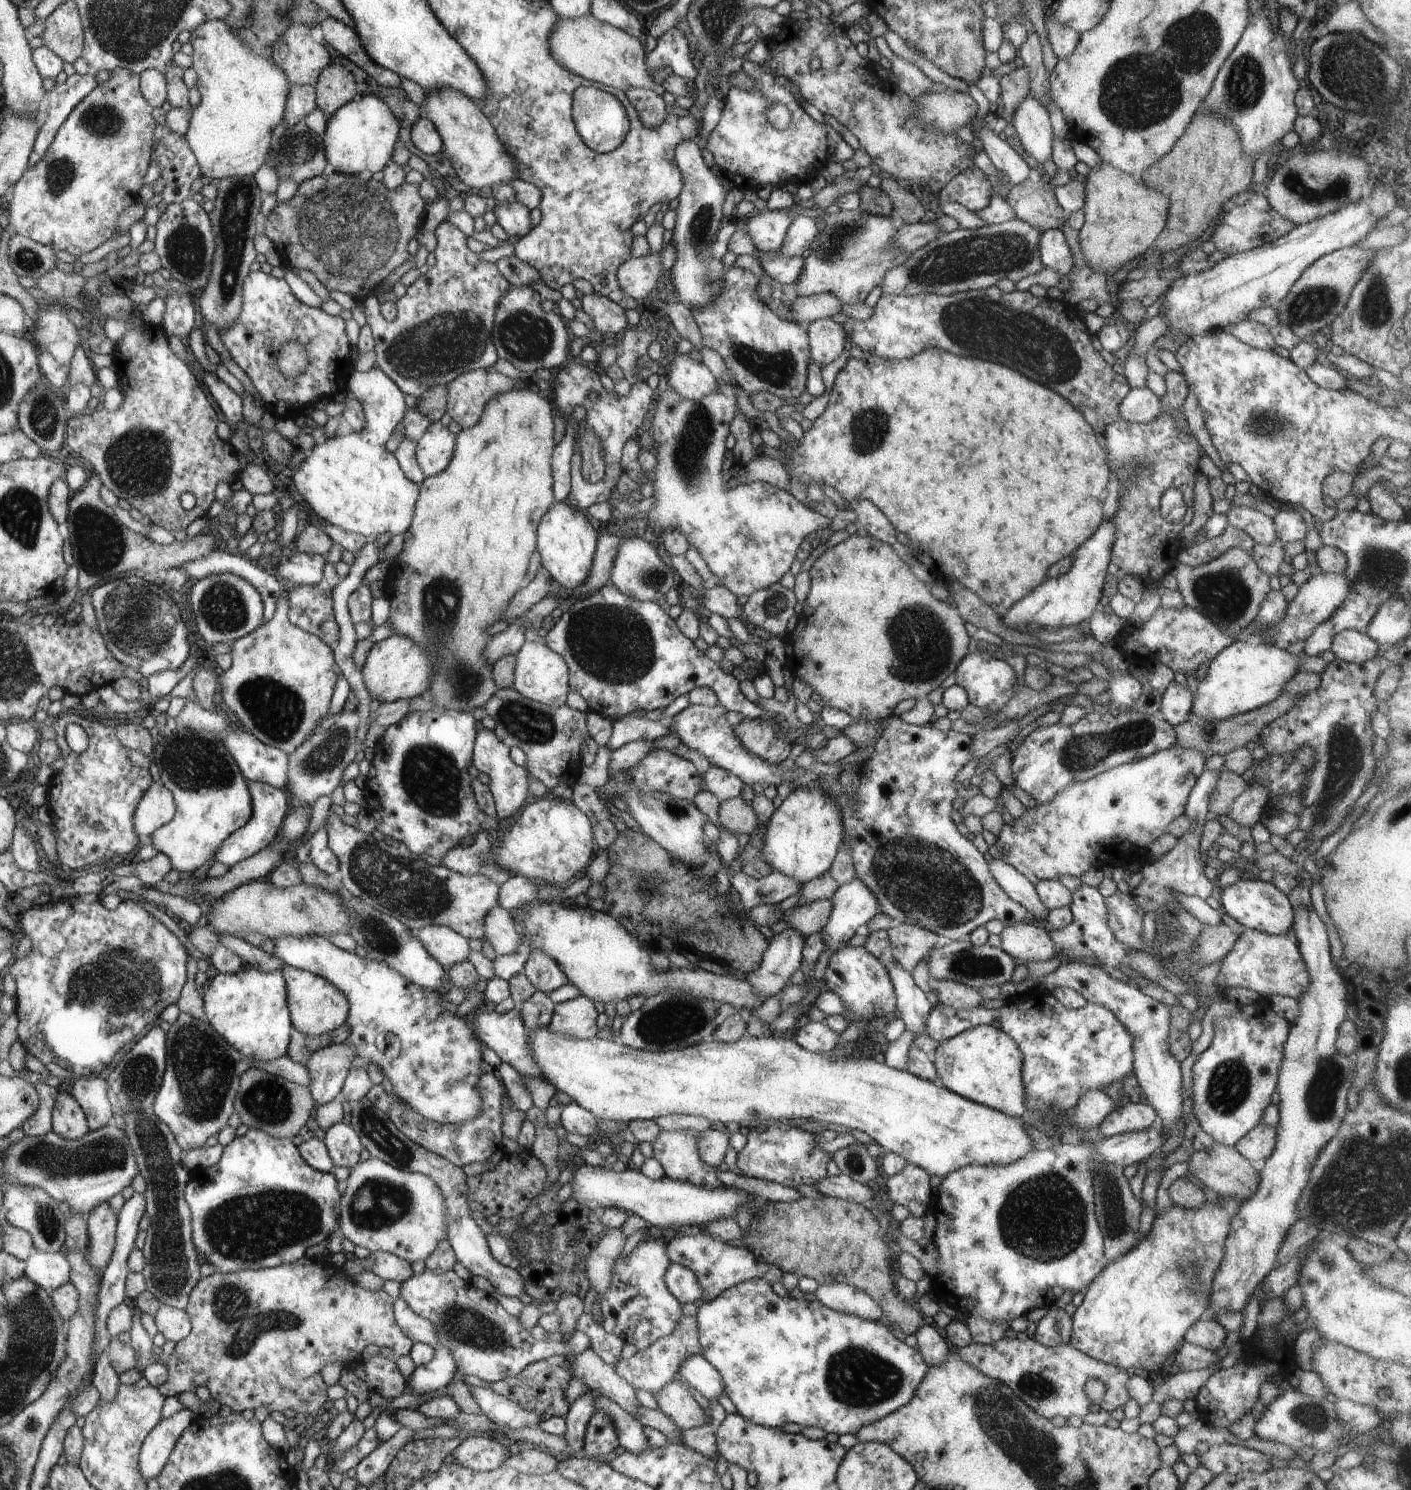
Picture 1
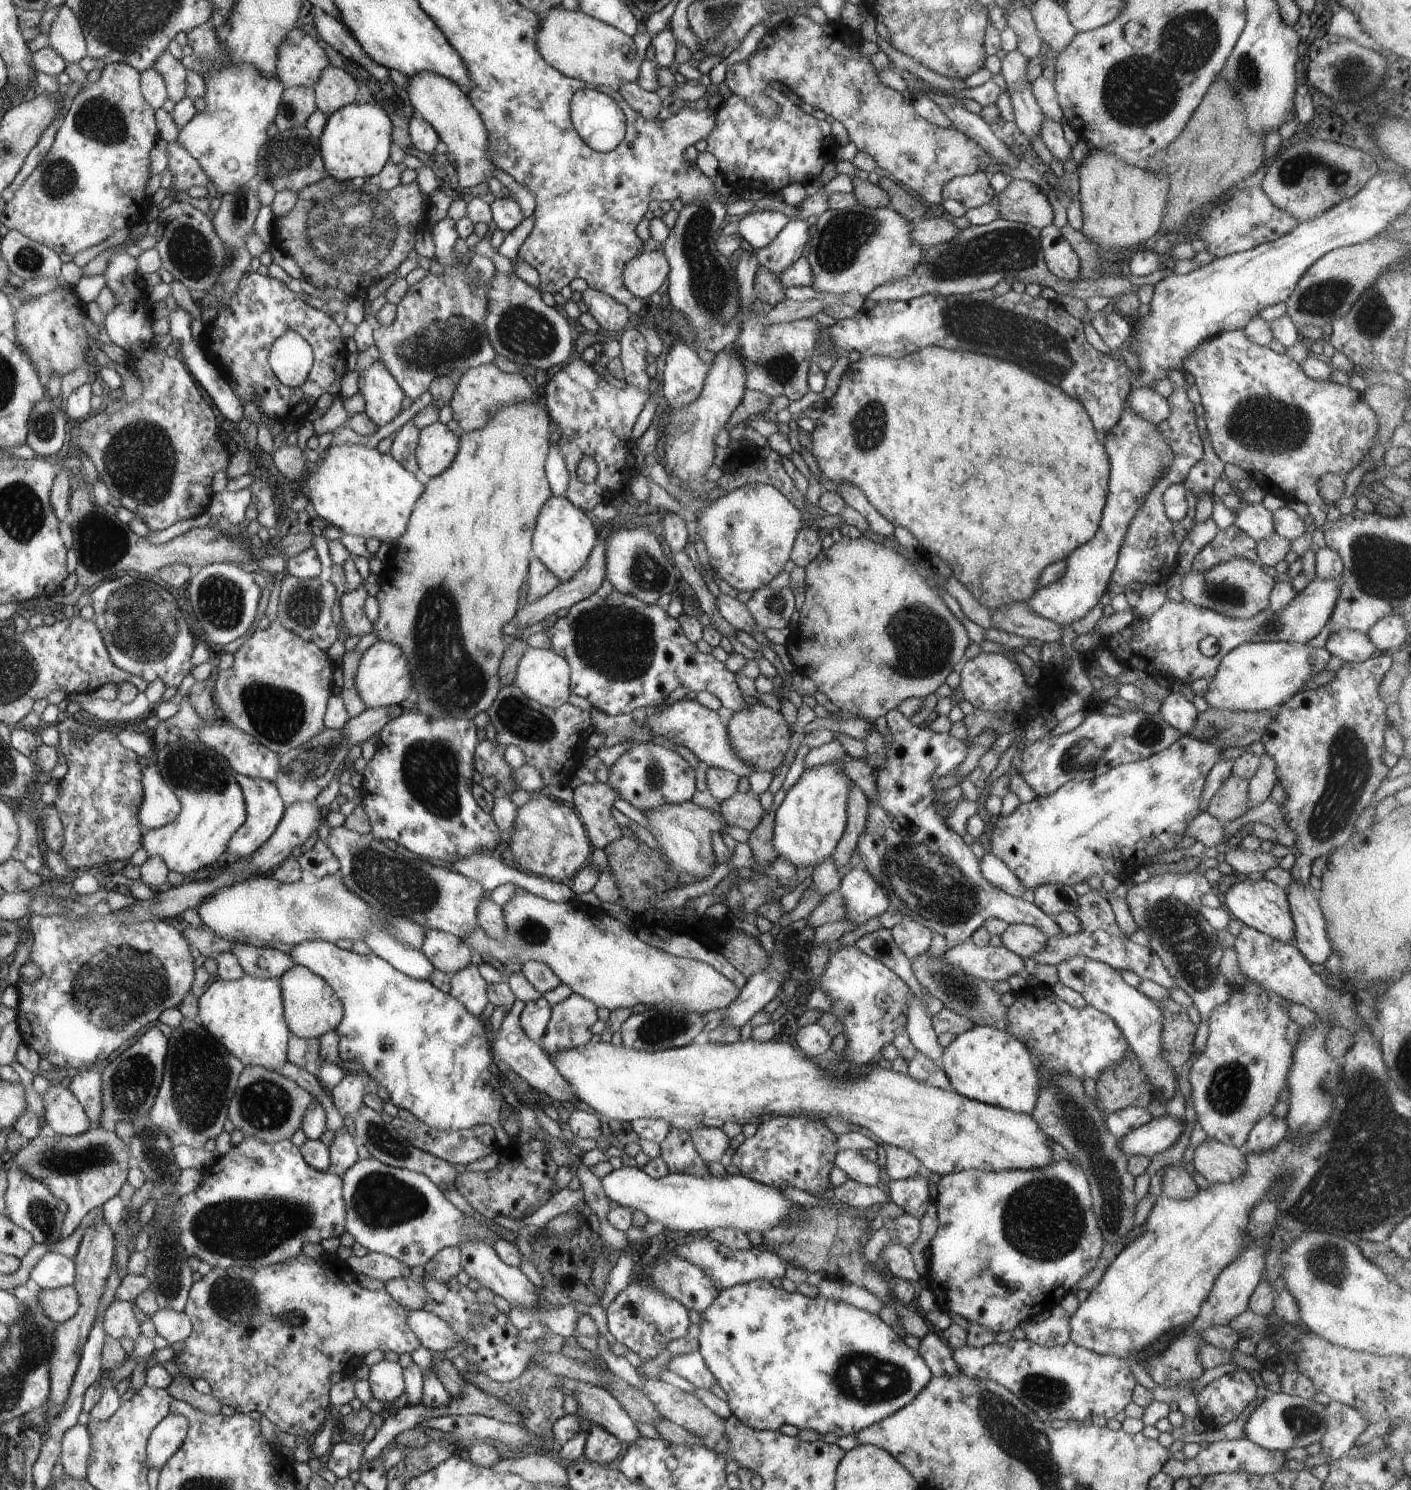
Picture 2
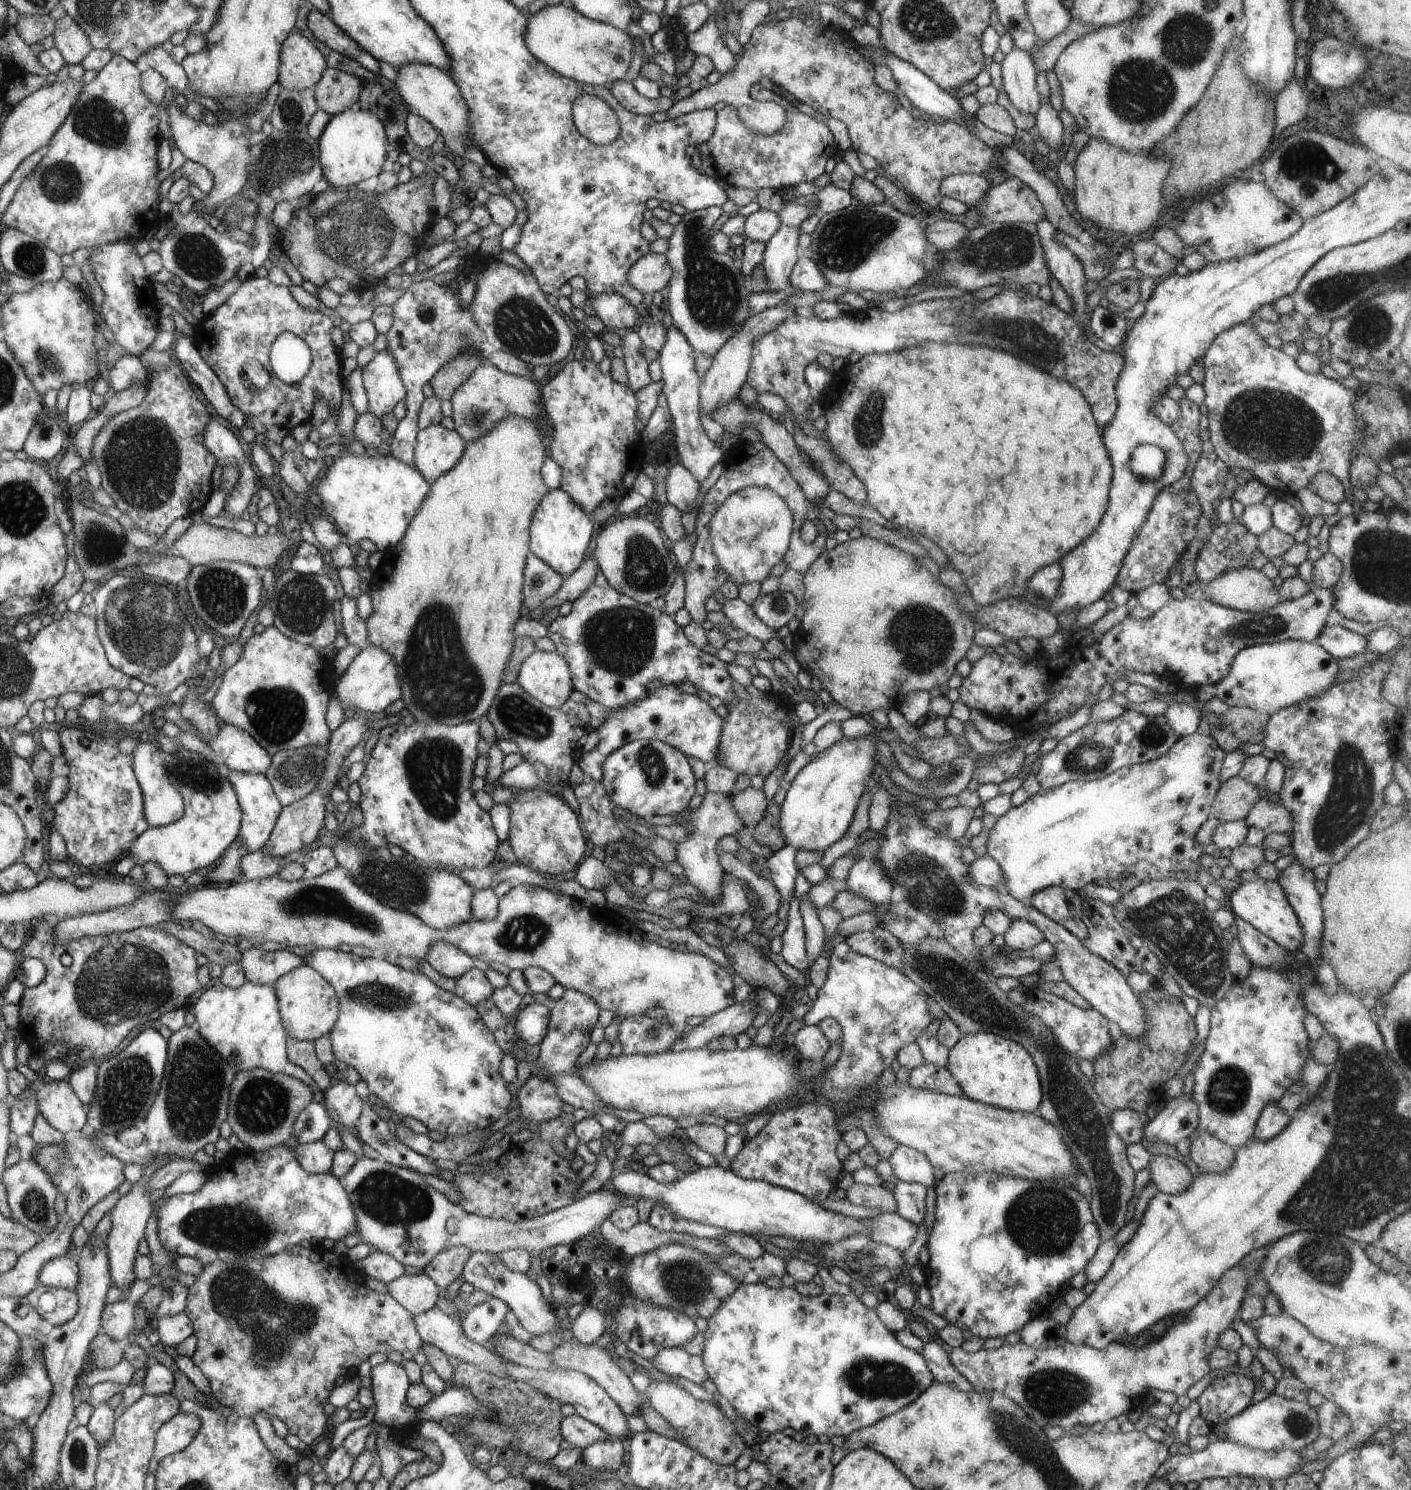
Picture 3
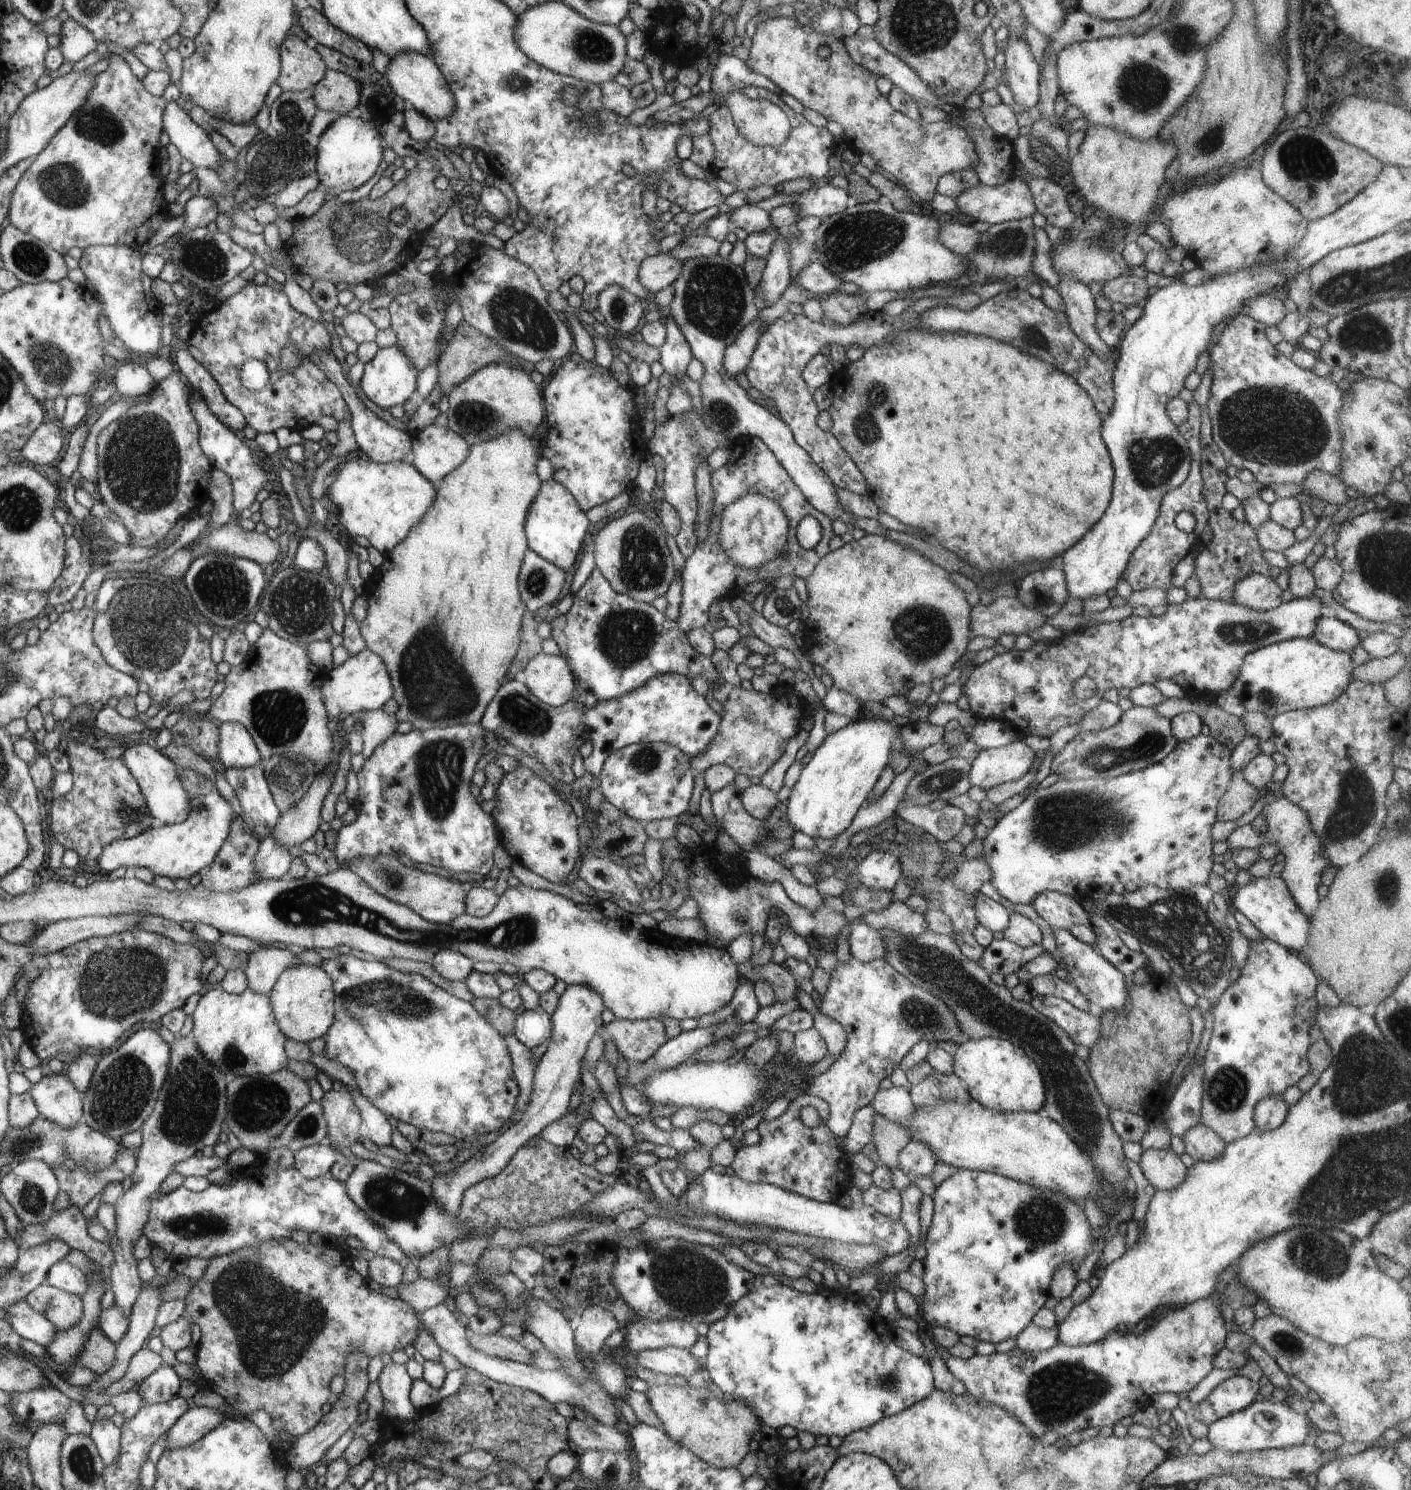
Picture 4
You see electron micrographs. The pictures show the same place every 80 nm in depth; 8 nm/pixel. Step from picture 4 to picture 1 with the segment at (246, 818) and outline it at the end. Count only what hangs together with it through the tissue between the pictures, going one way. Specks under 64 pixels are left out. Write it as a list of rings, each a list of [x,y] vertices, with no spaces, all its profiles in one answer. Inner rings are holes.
[[[260,782],[250,783],[250,786],[253,792],[253,816],[250,817],[245,826],[242,826],[241,829],[226,838],[225,842],[222,842],[221,849],[218,850],[217,854],[214,854],[213,861],[209,864],[220,862],[226,867],[232,868],[238,862],[258,854],[262,848],[266,848],[268,844],[275,840],[289,804],[286,800],[286,794],[278,788],[266,786],[266,784],[260,784]]]

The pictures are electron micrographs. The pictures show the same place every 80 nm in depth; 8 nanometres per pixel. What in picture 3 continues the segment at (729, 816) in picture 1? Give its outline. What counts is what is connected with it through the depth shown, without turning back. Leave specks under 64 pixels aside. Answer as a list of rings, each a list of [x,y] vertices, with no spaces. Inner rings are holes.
[[[752,787],[733,793],[730,802],[736,810],[734,814],[738,814],[738,818],[742,818],[742,822],[744,822],[744,826],[750,829],[758,825],[758,822],[764,818],[770,804],[762,789]]]

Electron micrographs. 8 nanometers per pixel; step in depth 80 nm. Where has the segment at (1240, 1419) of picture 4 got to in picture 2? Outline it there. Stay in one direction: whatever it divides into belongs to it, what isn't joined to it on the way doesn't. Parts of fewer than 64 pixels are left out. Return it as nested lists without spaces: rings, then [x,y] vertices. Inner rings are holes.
[[[1284,1392],[1270,1393],[1250,1414],[1244,1426],[1246,1439],[1268,1451],[1286,1452],[1293,1448],[1307,1448],[1310,1444],[1322,1442],[1326,1434],[1326,1407],[1313,1399],[1299,1398]]]

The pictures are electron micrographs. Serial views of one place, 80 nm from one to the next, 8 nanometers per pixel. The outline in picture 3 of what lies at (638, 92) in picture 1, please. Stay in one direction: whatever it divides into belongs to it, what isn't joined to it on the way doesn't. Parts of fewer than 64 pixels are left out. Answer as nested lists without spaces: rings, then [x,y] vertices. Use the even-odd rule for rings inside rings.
[[[616,80],[607,88],[610,90],[610,94],[624,106],[624,110],[628,110],[633,114],[652,116],[672,108],[672,98],[659,97],[654,98],[654,100],[644,98],[626,80]]]

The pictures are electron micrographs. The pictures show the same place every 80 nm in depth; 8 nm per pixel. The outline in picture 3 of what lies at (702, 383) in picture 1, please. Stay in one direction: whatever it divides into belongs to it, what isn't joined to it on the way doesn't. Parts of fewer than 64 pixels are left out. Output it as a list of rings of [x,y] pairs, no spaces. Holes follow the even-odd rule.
[[[673,326],[667,329],[665,344],[660,350],[658,358],[662,367],[662,383],[659,383],[659,386],[662,387],[662,394],[666,396],[668,402],[668,412],[670,412],[673,422],[672,436],[674,436],[678,460],[702,485],[714,466],[722,462],[727,452],[724,450],[702,450],[701,418],[699,417],[699,390],[702,380],[696,371],[694,348],[680,330]]]

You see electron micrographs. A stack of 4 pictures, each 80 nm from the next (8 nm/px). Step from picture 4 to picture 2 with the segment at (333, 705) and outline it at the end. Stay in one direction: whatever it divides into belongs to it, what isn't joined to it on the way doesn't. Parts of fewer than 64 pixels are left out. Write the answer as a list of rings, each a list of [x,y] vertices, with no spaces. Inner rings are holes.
[[[378,640],[373,646],[370,646],[362,654],[360,665],[356,670],[356,692],[364,701],[367,708],[380,708],[380,706],[399,705],[405,700],[413,698],[412,690],[412,672],[410,672],[410,660],[406,658],[404,650],[400,650],[398,646]]]

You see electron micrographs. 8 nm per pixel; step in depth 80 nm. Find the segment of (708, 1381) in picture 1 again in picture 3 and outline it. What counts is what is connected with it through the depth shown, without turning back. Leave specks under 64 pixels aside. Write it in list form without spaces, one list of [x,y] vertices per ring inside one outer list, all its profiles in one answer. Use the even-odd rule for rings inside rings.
[[[664,1348],[652,1358],[651,1363],[660,1372],[676,1379],[684,1378],[698,1385],[708,1379],[701,1356],[692,1356],[684,1348]]]

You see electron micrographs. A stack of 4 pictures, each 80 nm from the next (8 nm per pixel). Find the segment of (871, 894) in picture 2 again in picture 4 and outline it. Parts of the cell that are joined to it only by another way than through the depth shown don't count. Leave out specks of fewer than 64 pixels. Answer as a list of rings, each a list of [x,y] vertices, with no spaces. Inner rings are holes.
[[[873,850],[856,864],[853,873],[856,872],[860,886],[891,892],[902,877],[902,866],[898,862],[900,856],[890,850]]]

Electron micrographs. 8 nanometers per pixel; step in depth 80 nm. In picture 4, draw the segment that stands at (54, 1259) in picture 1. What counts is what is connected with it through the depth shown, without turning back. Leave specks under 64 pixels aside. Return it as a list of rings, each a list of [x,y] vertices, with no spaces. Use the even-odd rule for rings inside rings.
[[[64,1260],[57,1261],[48,1270],[46,1280],[44,1280],[45,1285],[77,1296],[82,1296],[86,1292],[86,1288],[88,1288],[86,1282],[88,1280],[86,1280],[84,1272],[75,1265],[64,1262]]]

